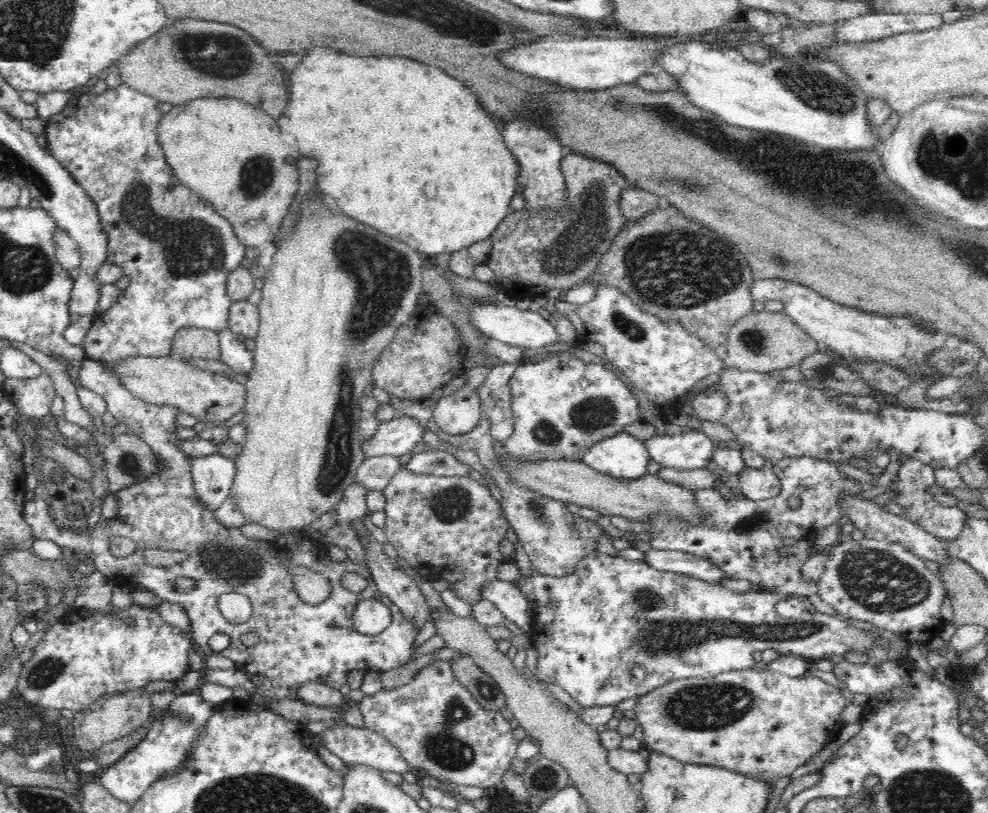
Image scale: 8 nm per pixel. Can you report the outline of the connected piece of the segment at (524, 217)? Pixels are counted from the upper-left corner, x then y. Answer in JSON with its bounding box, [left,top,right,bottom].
[486,154,628,301]

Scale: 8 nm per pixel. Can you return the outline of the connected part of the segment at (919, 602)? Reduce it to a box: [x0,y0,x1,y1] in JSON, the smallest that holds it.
[817,537,945,645]

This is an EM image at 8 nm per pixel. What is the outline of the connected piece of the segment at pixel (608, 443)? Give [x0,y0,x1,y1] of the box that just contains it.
[584,433,653,479]

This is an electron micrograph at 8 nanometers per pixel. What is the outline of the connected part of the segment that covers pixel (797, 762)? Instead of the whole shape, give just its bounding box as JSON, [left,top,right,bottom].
[634,667,849,787]

